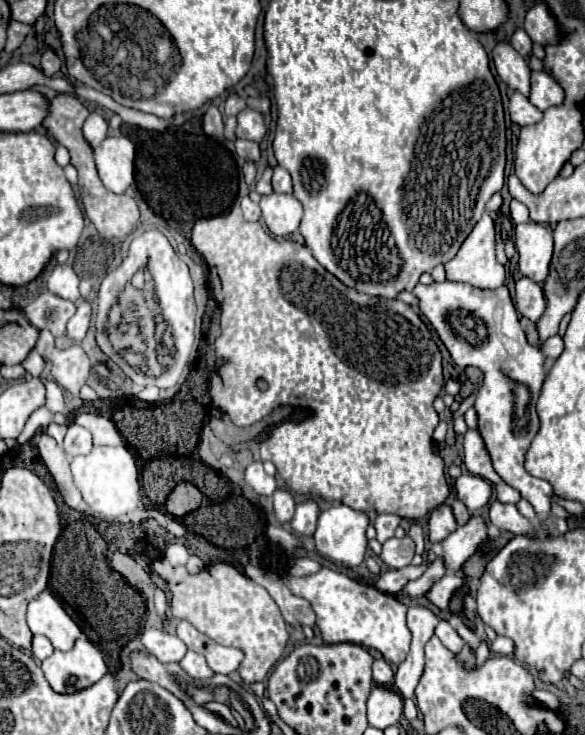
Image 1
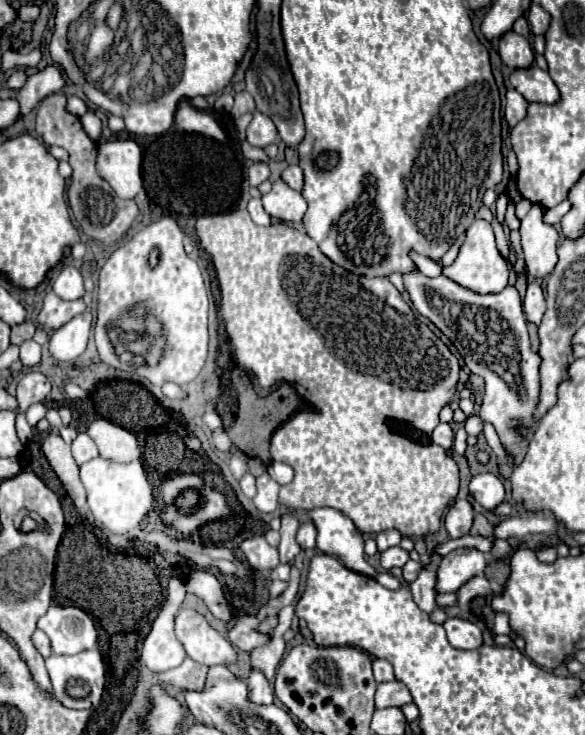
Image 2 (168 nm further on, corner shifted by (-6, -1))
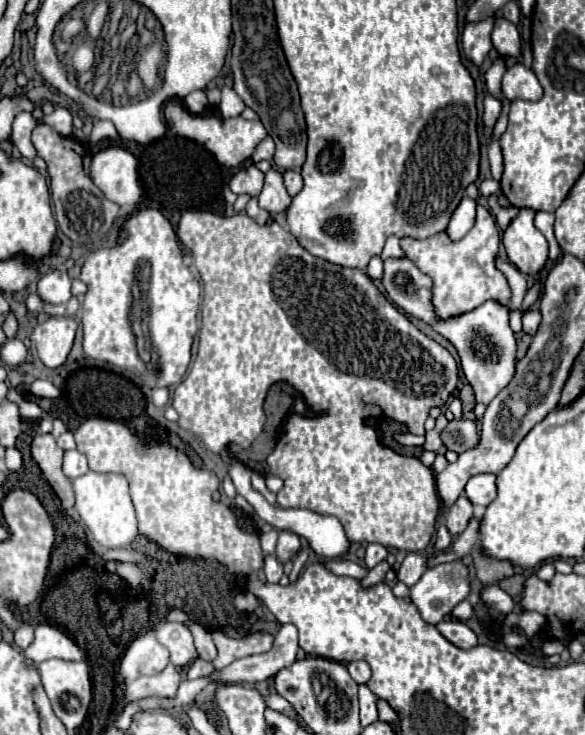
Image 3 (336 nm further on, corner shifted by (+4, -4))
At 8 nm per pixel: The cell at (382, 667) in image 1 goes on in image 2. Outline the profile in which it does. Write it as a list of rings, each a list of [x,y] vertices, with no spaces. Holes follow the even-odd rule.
[[[372,659],[372,671],[374,671],[374,679],[376,683],[382,683],[382,681],[394,681],[394,671],[392,671],[392,665],[384,659]]]

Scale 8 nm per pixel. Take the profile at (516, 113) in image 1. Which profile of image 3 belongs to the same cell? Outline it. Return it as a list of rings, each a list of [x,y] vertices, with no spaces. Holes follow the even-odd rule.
[[[488,94],[484,98],[484,126],[494,128],[500,114],[502,114],[502,98],[494,98]]]

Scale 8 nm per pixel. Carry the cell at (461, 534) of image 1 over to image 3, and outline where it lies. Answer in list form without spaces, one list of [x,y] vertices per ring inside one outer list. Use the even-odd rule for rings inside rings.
[[[460,560],[444,562],[428,568],[416,586],[410,588],[410,598],[418,606],[428,624],[440,622],[450,610],[470,592],[468,566]]]

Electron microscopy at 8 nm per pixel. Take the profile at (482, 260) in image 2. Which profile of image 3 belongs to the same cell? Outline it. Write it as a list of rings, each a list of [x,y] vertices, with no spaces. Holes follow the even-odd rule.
[[[478,204],[478,216],[474,228],[458,242],[450,242],[446,234],[438,234],[434,238],[426,240],[414,240],[414,238],[402,238],[400,246],[406,252],[406,258],[412,260],[420,272],[428,274],[434,280],[432,286],[432,300],[436,314],[440,318],[448,318],[454,314],[462,314],[466,310],[472,310],[480,306],[482,302],[494,298],[502,304],[508,304],[510,300],[510,288],[500,270],[494,266],[494,258],[498,254],[498,228],[492,218],[492,214]]]

